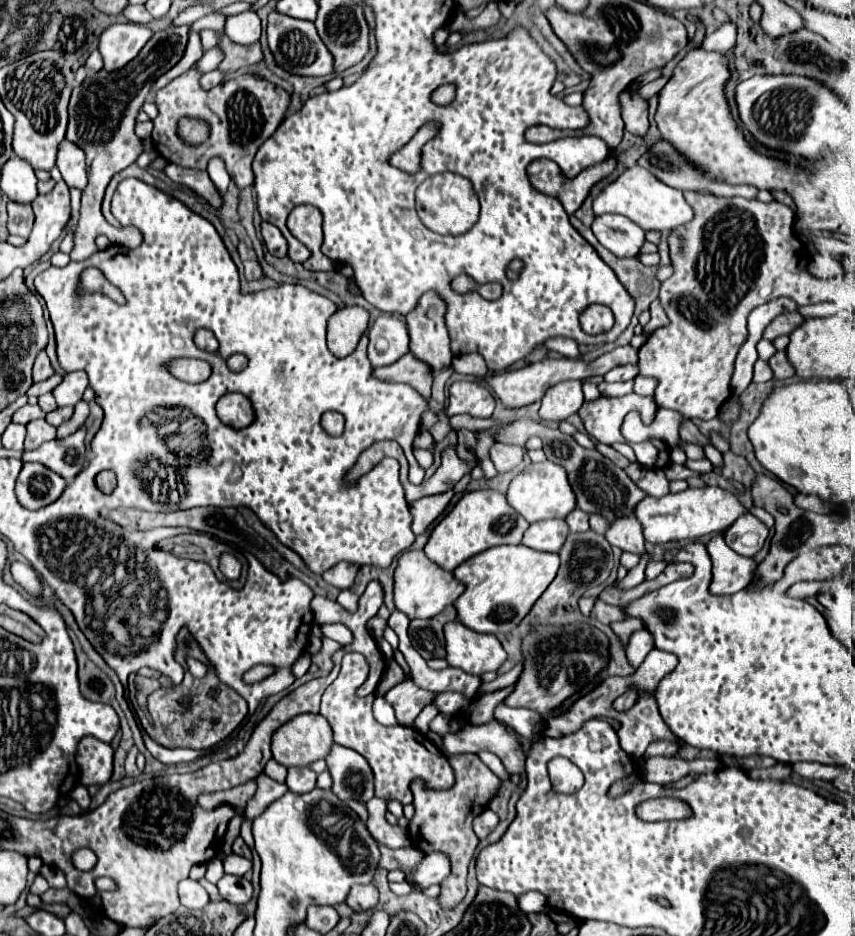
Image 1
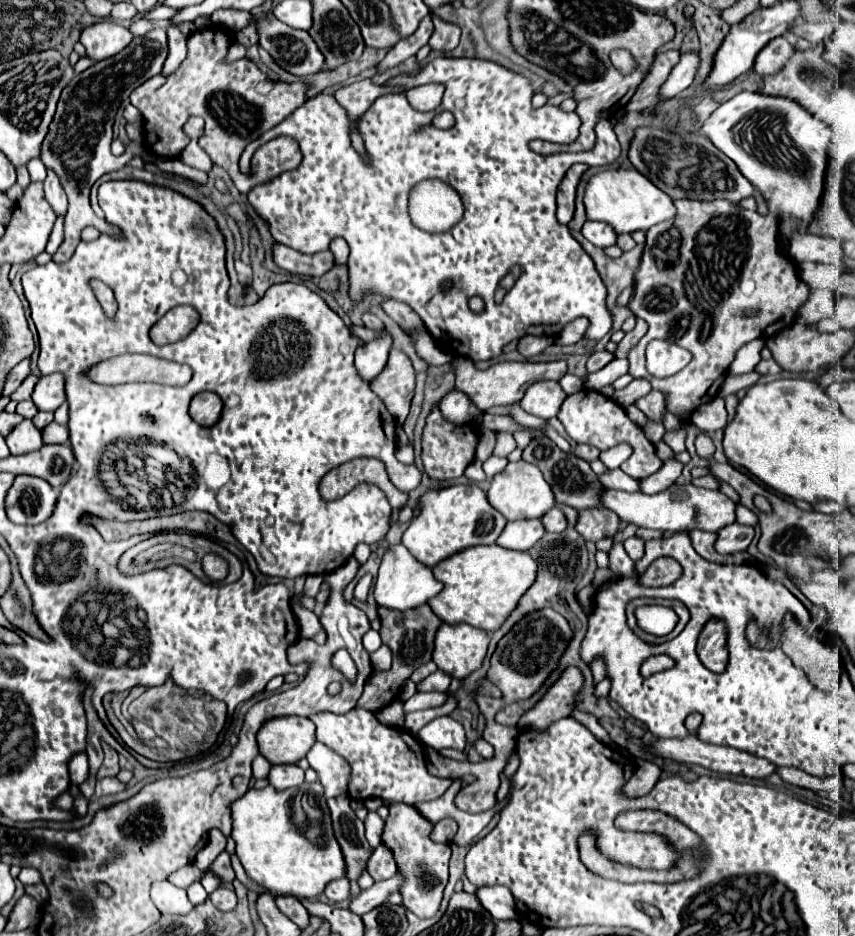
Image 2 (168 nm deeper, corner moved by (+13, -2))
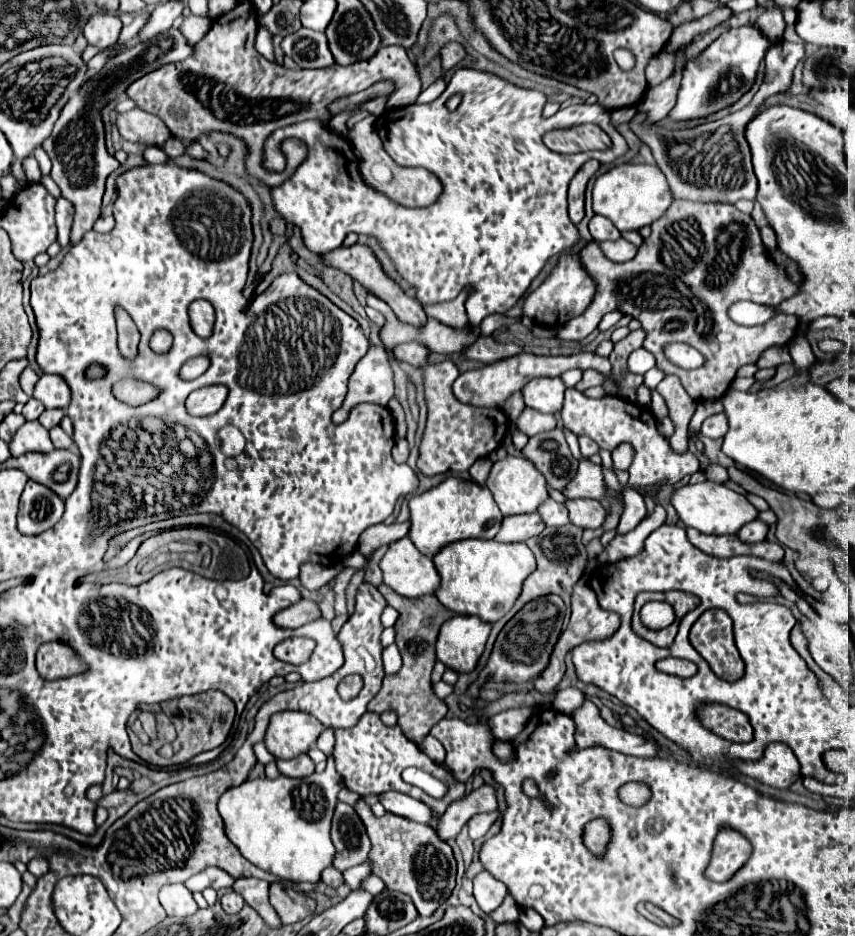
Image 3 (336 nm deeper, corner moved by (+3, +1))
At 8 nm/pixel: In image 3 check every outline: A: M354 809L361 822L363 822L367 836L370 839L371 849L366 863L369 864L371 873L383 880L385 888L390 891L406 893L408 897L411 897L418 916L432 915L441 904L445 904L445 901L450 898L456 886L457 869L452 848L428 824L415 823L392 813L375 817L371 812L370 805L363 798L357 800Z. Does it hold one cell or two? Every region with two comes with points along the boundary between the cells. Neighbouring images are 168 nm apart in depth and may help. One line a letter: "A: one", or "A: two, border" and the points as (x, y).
A: one

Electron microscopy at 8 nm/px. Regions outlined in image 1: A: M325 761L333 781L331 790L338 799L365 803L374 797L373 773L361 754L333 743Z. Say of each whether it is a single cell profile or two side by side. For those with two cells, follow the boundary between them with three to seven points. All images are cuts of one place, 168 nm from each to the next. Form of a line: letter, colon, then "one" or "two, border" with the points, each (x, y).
A: one

